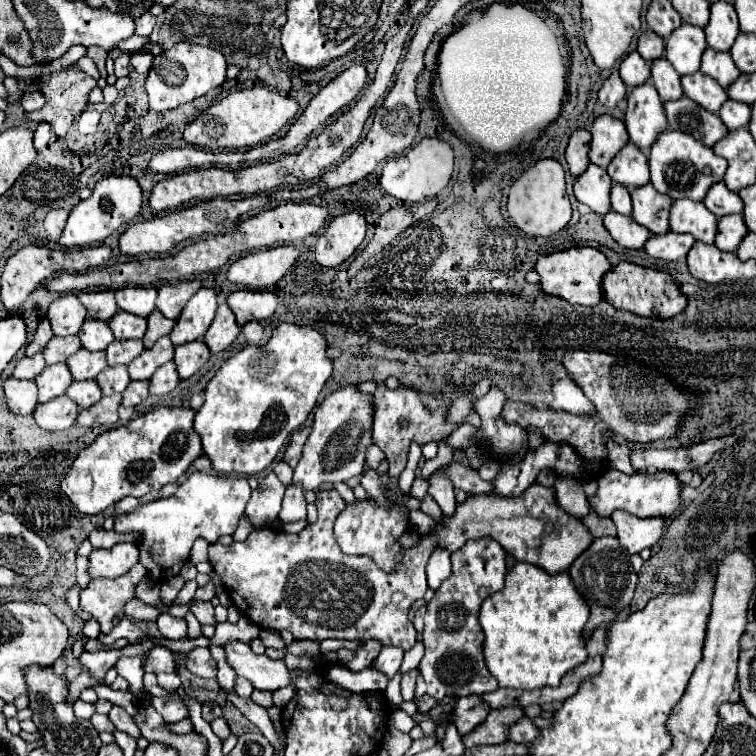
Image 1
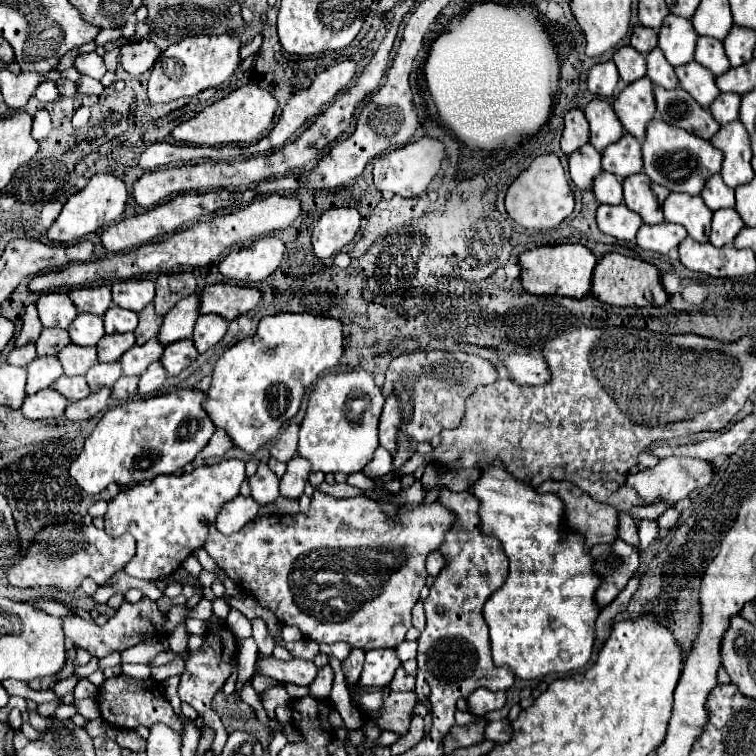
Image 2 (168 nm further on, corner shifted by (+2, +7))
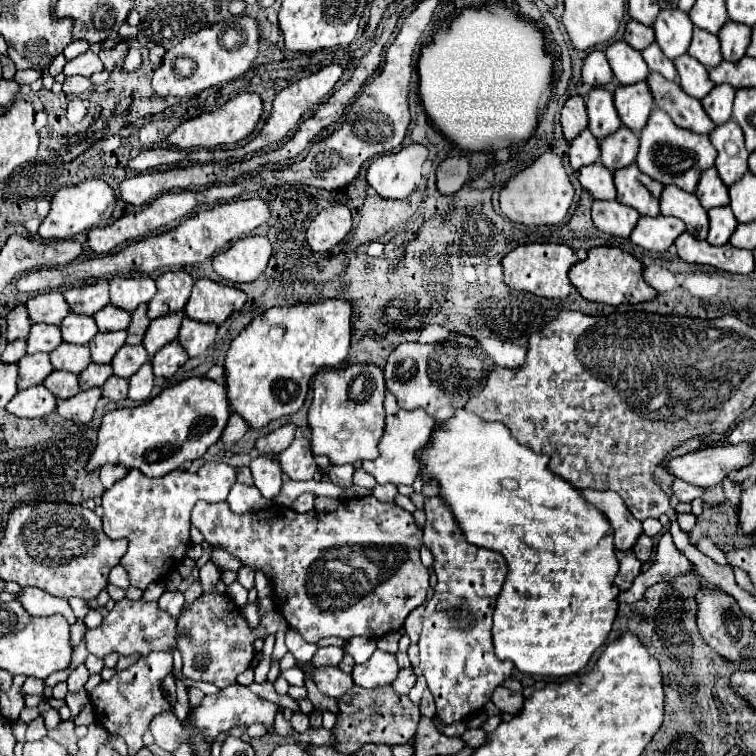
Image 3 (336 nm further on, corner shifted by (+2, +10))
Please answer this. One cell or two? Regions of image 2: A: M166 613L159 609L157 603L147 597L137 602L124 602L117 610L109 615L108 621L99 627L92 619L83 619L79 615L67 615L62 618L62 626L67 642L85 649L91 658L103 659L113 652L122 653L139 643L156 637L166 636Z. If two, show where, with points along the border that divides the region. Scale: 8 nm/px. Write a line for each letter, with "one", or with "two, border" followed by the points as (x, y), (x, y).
A: one

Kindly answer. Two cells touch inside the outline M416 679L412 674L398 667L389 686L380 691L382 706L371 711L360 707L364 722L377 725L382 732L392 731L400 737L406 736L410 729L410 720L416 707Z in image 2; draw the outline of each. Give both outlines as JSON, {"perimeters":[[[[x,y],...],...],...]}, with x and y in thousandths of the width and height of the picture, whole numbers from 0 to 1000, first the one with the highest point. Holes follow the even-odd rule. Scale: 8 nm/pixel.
{"perimeters":[[[[526,882],[522,888],[522,894],[517,899],[515,905],[516,911],[522,915],[538,915],[548,914],[549,915],[550,898],[545,892],[540,892],[536,889],[533,882]]],[[[515,907],[503,914],[505,934],[501,939],[491,940],[476,935],[481,955],[499,959],[505,968],[519,967],[529,975],[537,974],[542,964],[542,952],[550,935],[548,914],[522,915]]]]}

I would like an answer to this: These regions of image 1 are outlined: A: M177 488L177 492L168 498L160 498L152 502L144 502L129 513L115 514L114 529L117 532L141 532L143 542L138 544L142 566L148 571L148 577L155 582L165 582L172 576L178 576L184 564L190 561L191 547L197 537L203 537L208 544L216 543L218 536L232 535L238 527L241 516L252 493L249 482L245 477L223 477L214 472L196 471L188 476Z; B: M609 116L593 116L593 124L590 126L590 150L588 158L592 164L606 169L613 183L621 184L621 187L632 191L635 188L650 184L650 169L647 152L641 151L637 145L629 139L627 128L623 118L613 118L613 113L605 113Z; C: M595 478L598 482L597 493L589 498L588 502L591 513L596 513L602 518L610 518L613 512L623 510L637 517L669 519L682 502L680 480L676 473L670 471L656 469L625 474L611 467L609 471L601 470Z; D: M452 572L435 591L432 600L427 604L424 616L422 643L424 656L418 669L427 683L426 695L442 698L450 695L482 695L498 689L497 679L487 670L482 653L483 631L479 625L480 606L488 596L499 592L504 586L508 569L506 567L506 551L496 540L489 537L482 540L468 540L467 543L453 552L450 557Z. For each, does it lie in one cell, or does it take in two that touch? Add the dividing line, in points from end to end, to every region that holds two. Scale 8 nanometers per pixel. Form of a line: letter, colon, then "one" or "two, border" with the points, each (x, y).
A: one
B: two, border (629, 140), (612, 158), (606, 169)
C: one
D: one

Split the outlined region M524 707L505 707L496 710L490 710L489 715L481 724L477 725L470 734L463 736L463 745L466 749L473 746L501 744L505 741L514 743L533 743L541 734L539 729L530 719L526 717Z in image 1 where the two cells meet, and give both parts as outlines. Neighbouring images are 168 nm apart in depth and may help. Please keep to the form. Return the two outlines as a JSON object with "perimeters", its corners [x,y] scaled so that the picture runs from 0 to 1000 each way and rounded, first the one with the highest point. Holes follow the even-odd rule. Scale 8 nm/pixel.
{"perimeters":[[[[668,935],[648,939],[647,946],[622,971],[612,974],[616,991],[626,987],[663,984],[672,980],[677,958],[696,950],[693,935]]],[[[700,948],[689,950],[684,956],[677,958],[673,966],[672,980],[680,983],[705,983],[716,971],[713,964]]]]}

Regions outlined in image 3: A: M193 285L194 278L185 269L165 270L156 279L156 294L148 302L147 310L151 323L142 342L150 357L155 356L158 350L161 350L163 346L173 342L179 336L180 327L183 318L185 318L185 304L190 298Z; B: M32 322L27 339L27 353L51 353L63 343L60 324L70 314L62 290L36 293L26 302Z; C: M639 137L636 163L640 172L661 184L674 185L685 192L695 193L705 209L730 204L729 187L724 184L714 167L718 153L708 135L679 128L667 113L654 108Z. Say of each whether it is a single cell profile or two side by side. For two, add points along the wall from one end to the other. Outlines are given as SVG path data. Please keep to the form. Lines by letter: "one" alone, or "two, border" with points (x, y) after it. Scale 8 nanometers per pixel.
A: two, border (183, 310), (171, 311), (151, 320)
B: two, border (32, 323), (43, 322), (59, 326)
C: two, border (713, 167), (705, 169), (700, 174), (695, 192)

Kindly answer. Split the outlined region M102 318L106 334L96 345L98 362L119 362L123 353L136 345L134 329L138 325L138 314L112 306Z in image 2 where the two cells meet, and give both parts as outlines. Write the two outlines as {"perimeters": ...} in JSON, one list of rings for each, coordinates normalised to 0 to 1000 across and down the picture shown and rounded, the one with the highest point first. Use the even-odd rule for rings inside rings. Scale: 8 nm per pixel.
{"perimeters":[[[[148,405],[135,417],[142,443],[177,439],[183,430],[183,415],[171,409]]],[[[177,439],[148,443],[139,442],[127,456],[130,479],[157,479],[163,467],[171,464],[176,456],[180,456]]]]}

